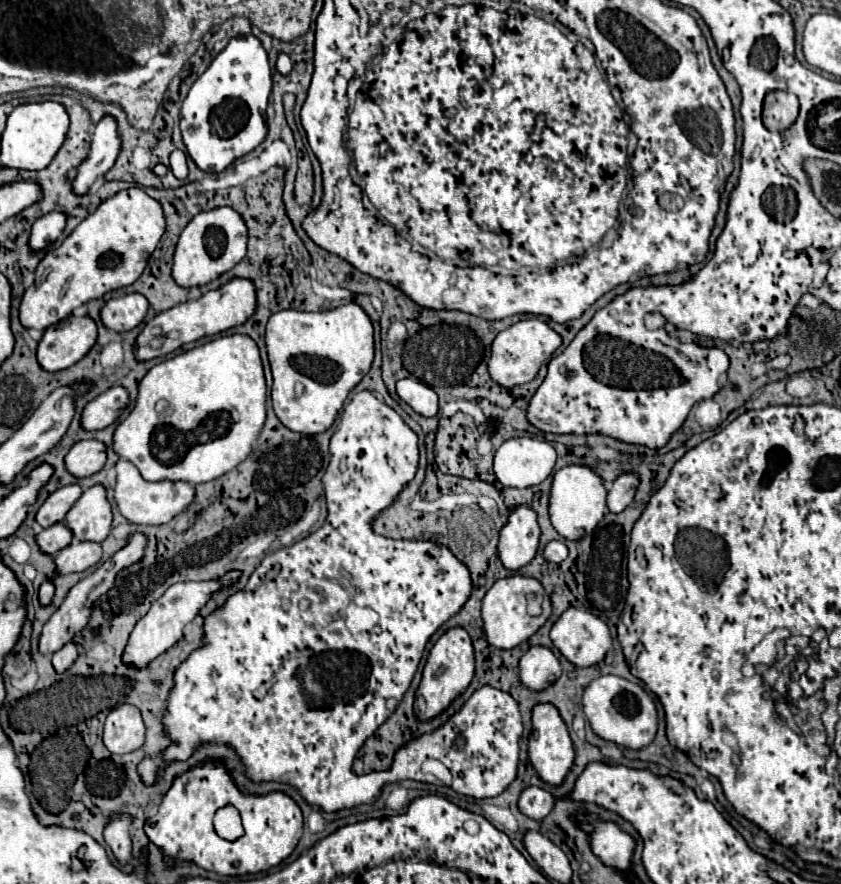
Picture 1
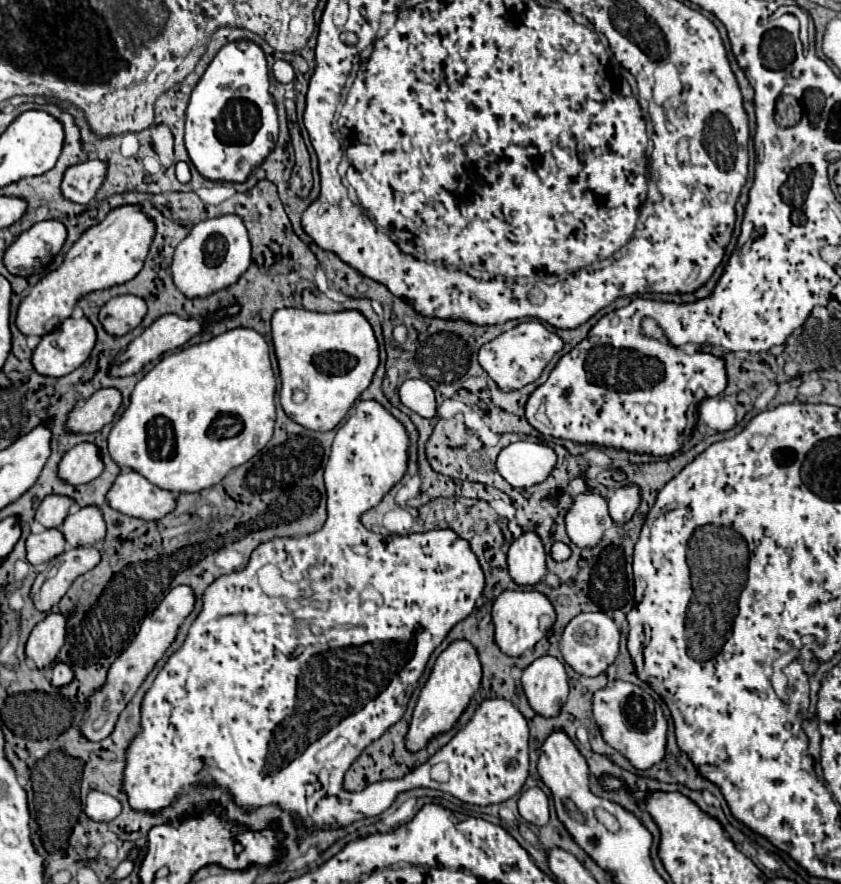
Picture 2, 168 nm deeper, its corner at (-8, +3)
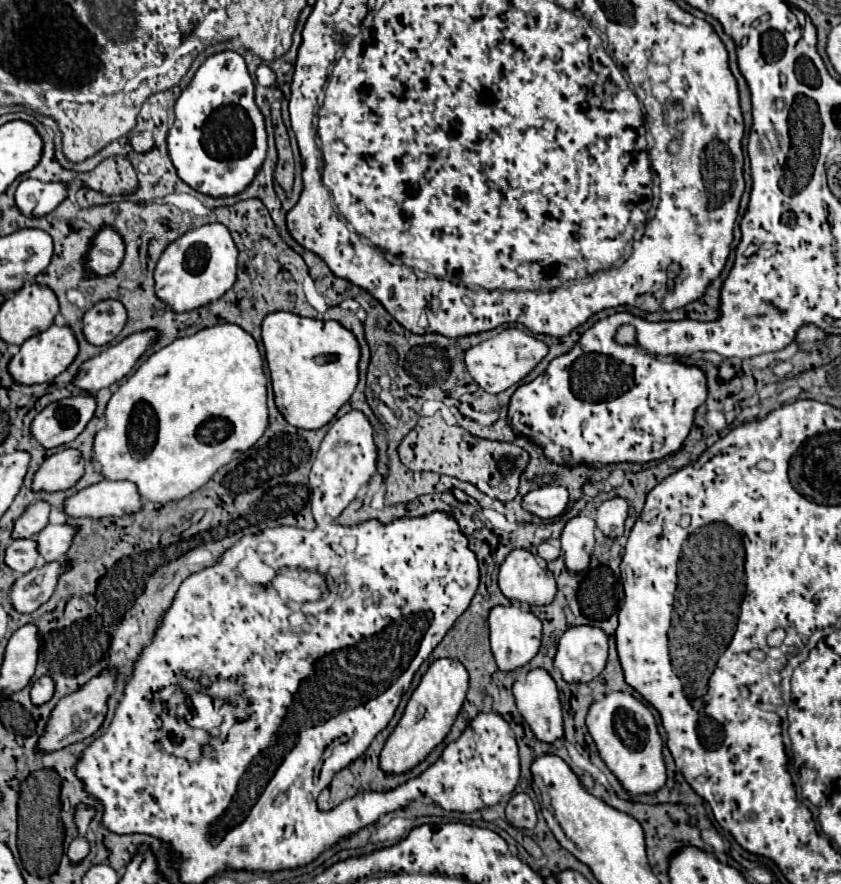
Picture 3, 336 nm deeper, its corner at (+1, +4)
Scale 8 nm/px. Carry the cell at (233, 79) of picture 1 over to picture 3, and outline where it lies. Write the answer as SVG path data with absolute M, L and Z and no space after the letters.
M237 52L209 56L175 104L175 122L167 134L167 152L177 176L193 190L223 198L241 194L267 156L267 132L255 104L253 80Z

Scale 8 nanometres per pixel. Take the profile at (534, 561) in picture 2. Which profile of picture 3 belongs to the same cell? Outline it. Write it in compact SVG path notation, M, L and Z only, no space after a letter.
M513 550L499 572L499 588L505 598L529 606L547 606L557 592L553 574L527 550Z

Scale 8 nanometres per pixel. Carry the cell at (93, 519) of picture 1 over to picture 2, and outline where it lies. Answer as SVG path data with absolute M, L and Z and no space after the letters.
M98 505L80 507L78 513L68 515L62 523L64 539L70 547L86 547L106 537L106 521Z

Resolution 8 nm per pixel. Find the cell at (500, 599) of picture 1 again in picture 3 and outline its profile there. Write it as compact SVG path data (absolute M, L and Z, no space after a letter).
M519 604L495 606L489 614L489 628L491 628L491 650L501 672L513 672L525 666L539 652L541 620L529 610L523 610Z

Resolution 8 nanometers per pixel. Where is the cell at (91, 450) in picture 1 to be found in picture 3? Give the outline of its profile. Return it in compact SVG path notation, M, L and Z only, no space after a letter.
M65 448L51 454L33 476L33 492L59 492L77 484L83 476L81 452Z

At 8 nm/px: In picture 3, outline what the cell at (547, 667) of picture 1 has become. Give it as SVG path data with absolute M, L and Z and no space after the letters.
M531 670L525 680L513 684L517 708L537 740L557 744L563 740L563 714L559 692L545 670Z

